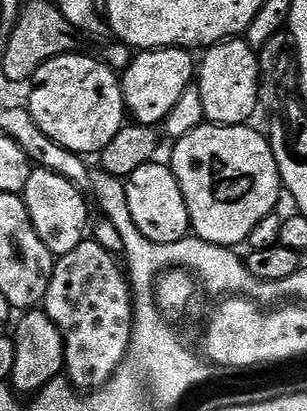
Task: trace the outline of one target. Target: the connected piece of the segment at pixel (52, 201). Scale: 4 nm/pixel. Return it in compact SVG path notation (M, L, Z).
M36 167L26 181L22 198L30 213L34 233L42 237L42 245L46 245L53 257L70 253L70 249L78 249L78 245L85 242L90 218L88 219L88 203L80 191L83 190L77 184L44 167Z

